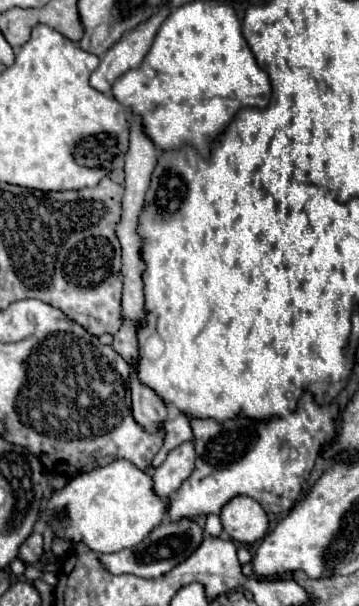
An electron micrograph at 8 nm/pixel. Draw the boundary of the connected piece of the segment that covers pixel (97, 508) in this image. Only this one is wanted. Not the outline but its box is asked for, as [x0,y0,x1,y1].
[39,459,169,553]

